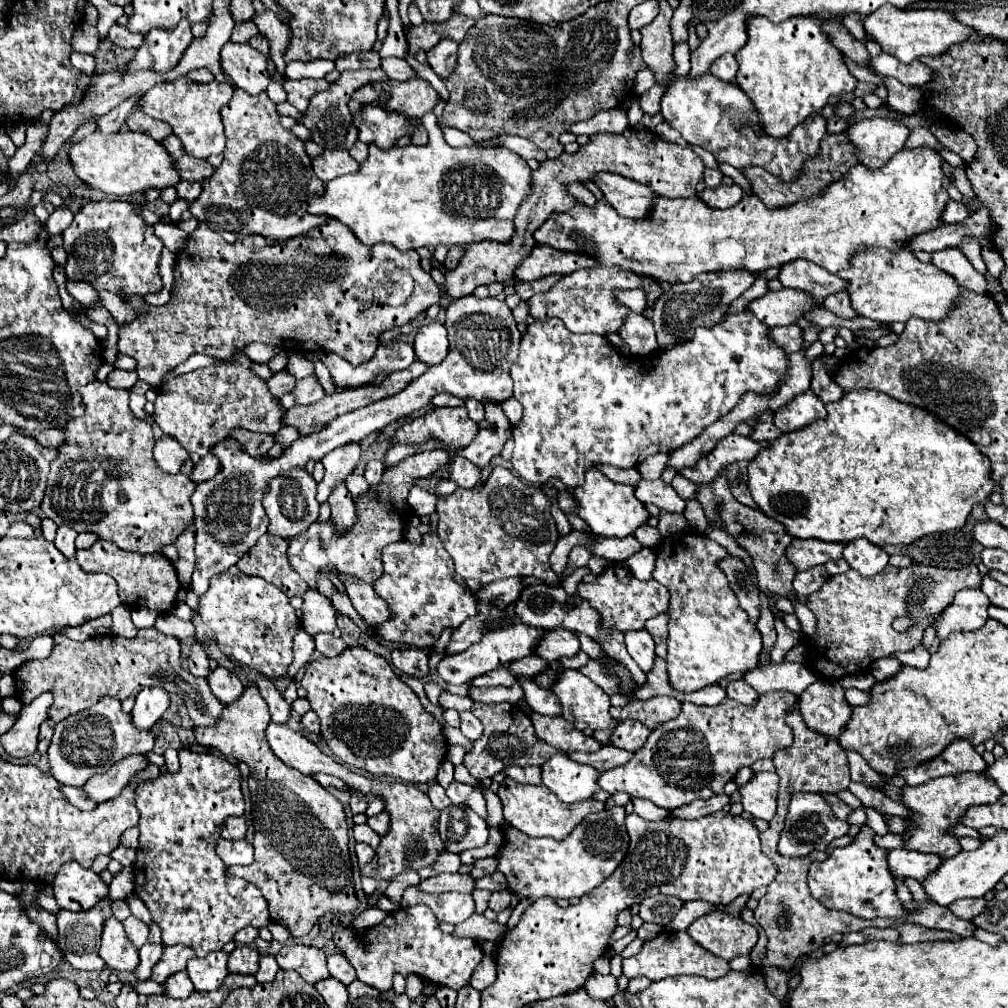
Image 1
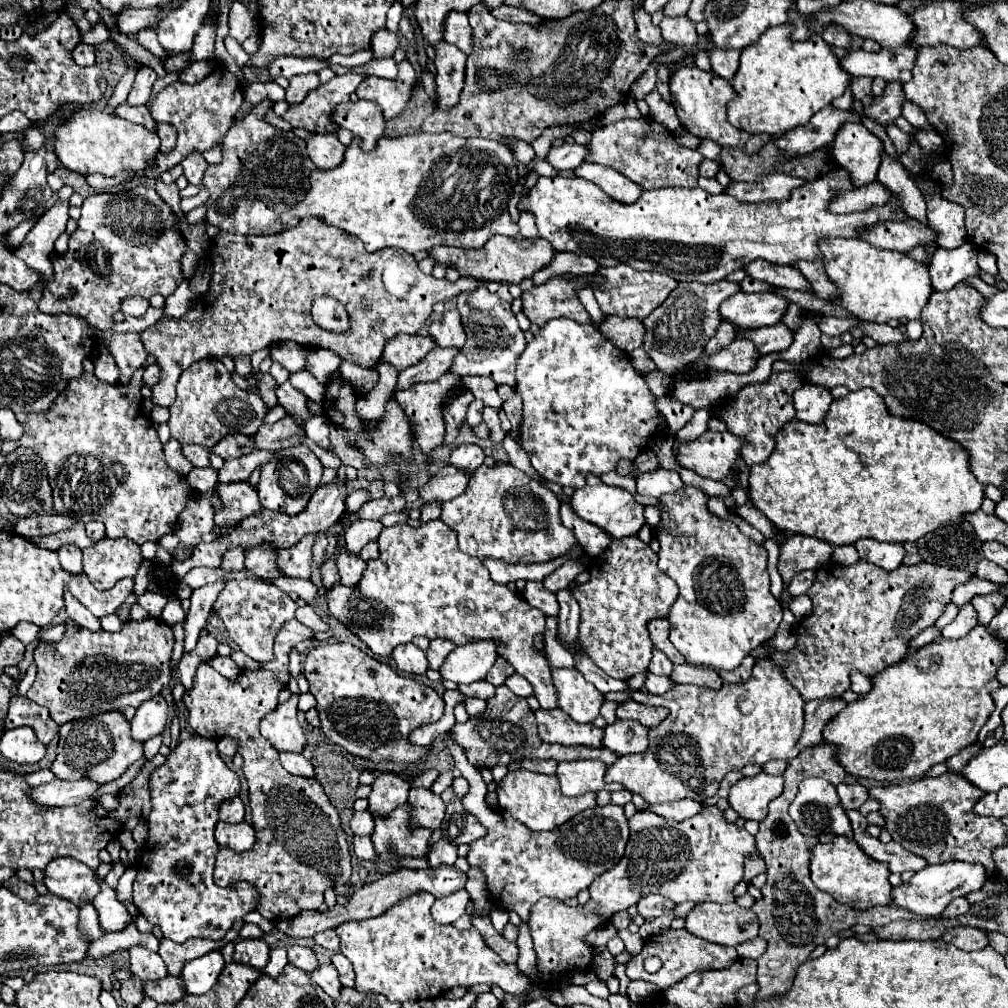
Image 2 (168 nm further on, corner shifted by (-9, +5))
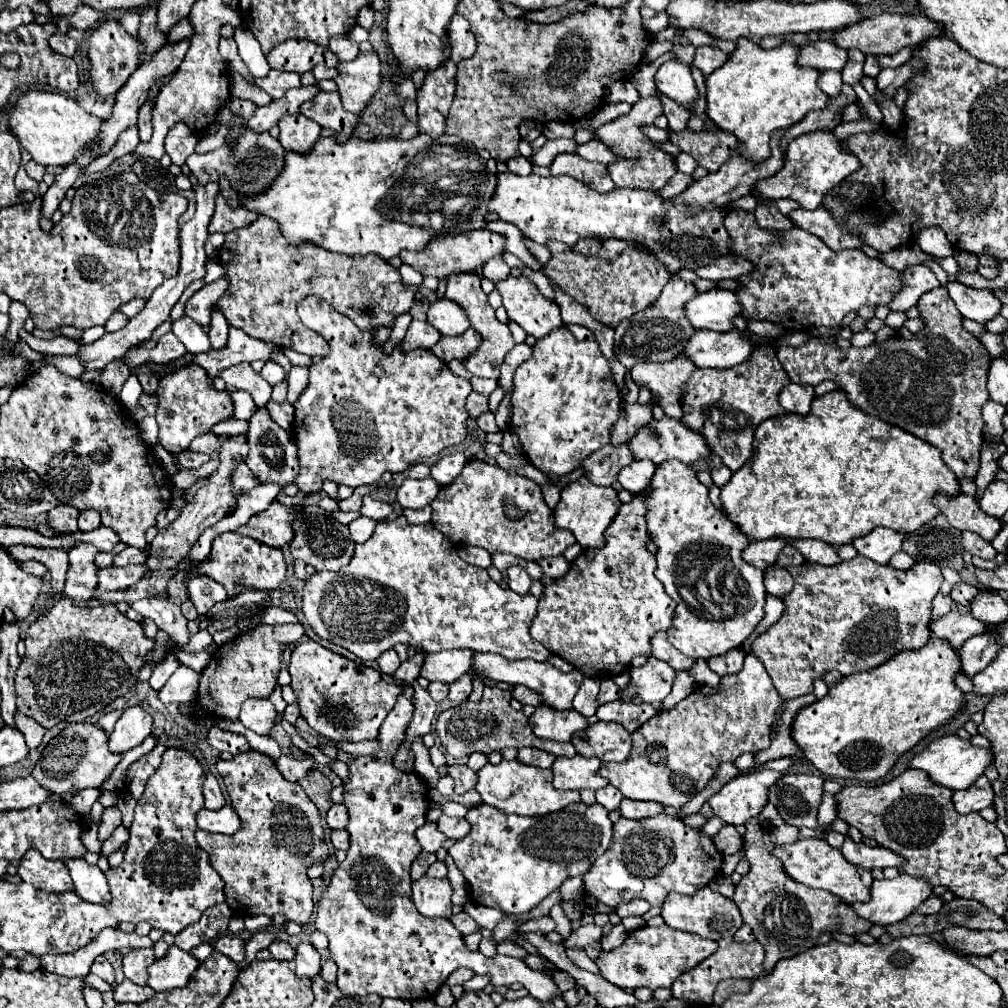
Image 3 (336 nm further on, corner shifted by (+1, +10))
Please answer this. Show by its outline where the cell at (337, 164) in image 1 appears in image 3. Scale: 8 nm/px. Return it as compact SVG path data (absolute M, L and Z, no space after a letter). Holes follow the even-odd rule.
M304 115L282 117L278 121L278 129L280 129L278 141L284 145L284 149L296 153L308 153L320 137L320 125L312 123Z

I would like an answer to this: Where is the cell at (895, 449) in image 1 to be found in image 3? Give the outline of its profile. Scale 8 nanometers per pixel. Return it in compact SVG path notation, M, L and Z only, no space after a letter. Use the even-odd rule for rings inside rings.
M832 391L814 397L808 415L784 413L762 421L754 433L752 461L748 459L722 487L720 503L724 515L752 541L780 537L818 539L828 545L846 545L880 525L900 533L912 533L938 515L932 505L934 493L942 491L956 495L958 489L958 479L944 465L940 449L920 441L912 433L890 427L878 417L864 415L848 403L844 391Z

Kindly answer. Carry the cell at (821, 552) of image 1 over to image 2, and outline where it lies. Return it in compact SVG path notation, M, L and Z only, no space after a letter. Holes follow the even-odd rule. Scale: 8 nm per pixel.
M802 534L788 538L780 548L780 564L778 564L784 588L788 586L794 574L802 570L814 570L830 562L832 550L834 546L822 542L820 538L810 538Z

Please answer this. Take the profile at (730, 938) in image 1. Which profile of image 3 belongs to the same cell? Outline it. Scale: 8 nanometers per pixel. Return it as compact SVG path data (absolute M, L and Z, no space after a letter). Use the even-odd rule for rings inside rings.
M710 887L700 889L700 893L694 893L692 897L680 895L680 893L668 893L660 915L668 927L688 931L688 933L696 933L700 937L714 939L714 941L718 941L722 937L734 937L734 933L742 925L742 917L740 917L736 903L732 899L712 891Z

